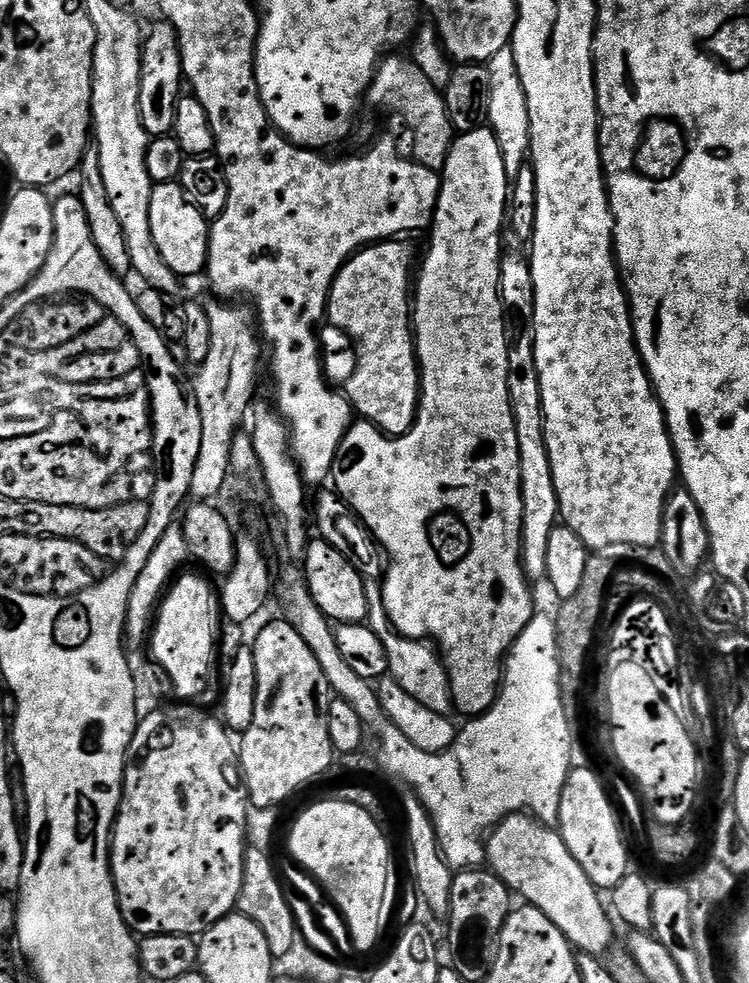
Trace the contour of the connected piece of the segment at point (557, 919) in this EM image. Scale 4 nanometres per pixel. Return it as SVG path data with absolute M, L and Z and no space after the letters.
M513 814L500 821L486 837L486 864L508 891L521 901L542 910L579 953L603 957L614 943L609 909L600 901L601 893L586 878L574 854L555 827L541 824L531 814Z

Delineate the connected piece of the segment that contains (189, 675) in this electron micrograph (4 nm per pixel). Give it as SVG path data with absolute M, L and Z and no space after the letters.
M183 576L167 589L159 605L150 632L150 656L168 675L171 691L192 702L206 689L209 671L217 663L216 631L220 628L220 620L222 622L222 600L217 589L215 592L202 577Z

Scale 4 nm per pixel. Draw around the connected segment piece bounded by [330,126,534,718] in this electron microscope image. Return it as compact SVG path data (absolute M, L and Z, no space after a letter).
M485 126L483 128L476 128L473 132L459 133L459 135L453 139L450 150L448 151L448 157L446 158L446 162L442 169L440 197L436 203L436 210L430 225L432 237L428 240L428 253L425 254L424 261L422 261L421 264L419 261L418 275L414 280L414 307L411 309L411 319L412 327L415 331L416 357L419 360L420 368L420 402L416 412L416 420L413 422L412 428L409 429L404 436L394 437L385 435L384 432L369 422L353 423L352 427L348 429L348 433L344 435L342 442L338 446L336 465L332 468L330 477L331 483L336 483L333 484L334 491L348 503L349 508L355 512L356 517L360 519L361 524L372 533L372 538L376 541L377 545L388 553L389 561L382 577L382 583L384 585L386 614L390 618L390 622L395 626L396 631L400 632L403 636L409 636L415 640L429 640L435 645L439 651L441 660L444 662L444 668L448 672L448 685L452 691L452 702L455 711L457 713L460 711L461 714L464 715L464 718L481 716L482 713L488 711L488 707L496 700L496 695L500 693L500 686L502 683L502 661L507 657L510 649L512 649L512 644L518 638L518 634L522 634L522 630L526 630L526 626L532 621L534 615L534 609L532 609L532 592L528 589L528 587L530 587L530 581L528 577L524 575L524 561L520 559L520 539L522 538L522 490L520 489L520 467L518 466L518 434L516 433L514 414L512 413L512 407L510 406L510 390L508 389L508 329L504 323L504 302L500 298L500 257L502 255L502 247L500 248L500 231L502 231L503 228L505 231L506 228L506 213L508 211L509 203L510 181L507 176L506 165L502 158L502 152L498 146L498 138L495 137L491 128Z

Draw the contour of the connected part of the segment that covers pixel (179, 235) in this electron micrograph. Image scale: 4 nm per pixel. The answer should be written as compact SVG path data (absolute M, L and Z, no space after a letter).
M179 182L158 184L153 187L150 198L150 234L154 234L154 246L162 254L162 262L181 278L196 276L208 267L208 234L210 222L194 206L194 202Z

